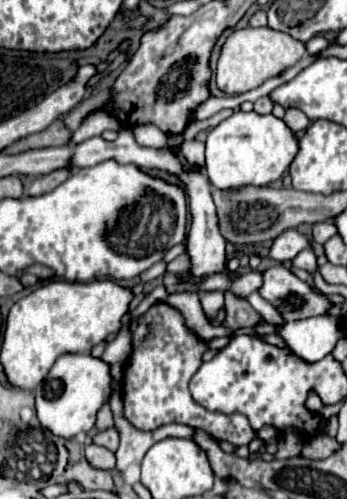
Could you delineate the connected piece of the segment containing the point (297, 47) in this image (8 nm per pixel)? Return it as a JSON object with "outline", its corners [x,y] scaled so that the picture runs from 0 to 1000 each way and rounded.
{"outline":[[[778,54],[674,58],[640,90],[617,158],[634,182],[646,182],[651,190],[686,190],[686,186],[738,178],[778,154],[801,154],[818,138],[865,122],[876,106],[882,106],[876,86],[841,78],[813,62],[790,62]]]}

